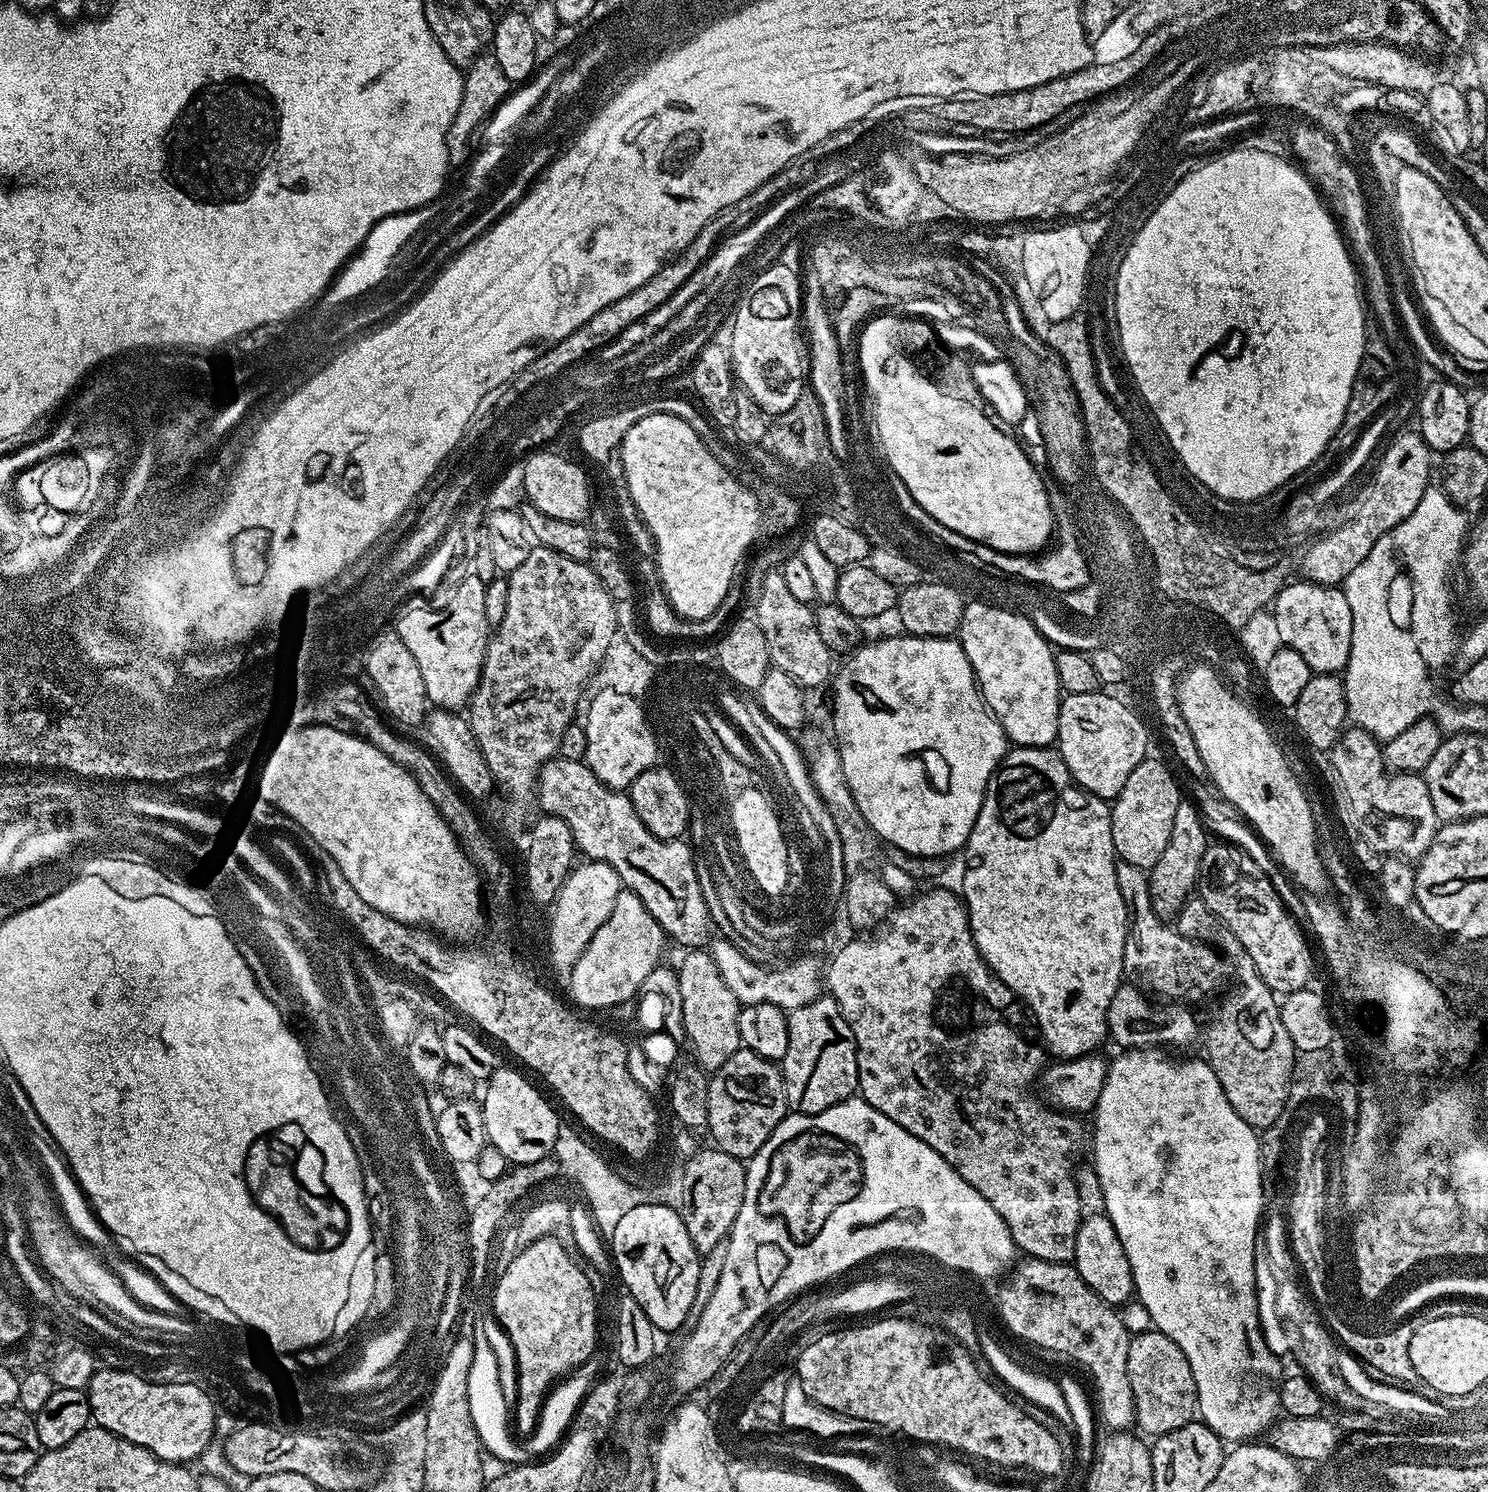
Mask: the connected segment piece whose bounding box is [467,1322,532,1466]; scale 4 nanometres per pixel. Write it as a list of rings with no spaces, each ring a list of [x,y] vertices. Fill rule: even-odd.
[[[485,1322],[475,1325],[473,1332],[473,1350],[468,1354],[470,1366],[469,1381],[467,1382],[467,1401],[470,1407],[470,1418],[474,1421],[474,1428],[478,1432],[481,1447],[505,1464],[517,1465],[527,1463],[531,1454],[523,1443],[514,1442],[510,1427],[510,1408],[504,1401],[504,1395],[500,1387],[498,1366],[500,1364],[499,1353],[496,1352],[488,1336],[488,1326]]]

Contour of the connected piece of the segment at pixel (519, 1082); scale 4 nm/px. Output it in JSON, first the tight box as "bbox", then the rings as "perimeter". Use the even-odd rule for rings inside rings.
{"bbox":[484,1067,562,1165],"perimeter":[[[497,1067],[486,1081],[484,1092],[484,1135],[487,1143],[493,1144],[506,1154],[509,1165],[536,1163],[553,1155],[553,1144],[558,1138],[562,1121],[556,1117],[552,1104],[527,1080],[512,1068]]]}

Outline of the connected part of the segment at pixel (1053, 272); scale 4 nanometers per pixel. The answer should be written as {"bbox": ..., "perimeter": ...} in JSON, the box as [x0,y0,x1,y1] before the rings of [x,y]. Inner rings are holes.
{"bbox":[1024,222,1090,322],"perimeter":[[[1064,222],[1061,228],[1053,228],[1052,226],[1041,227],[1044,236],[1032,236],[1032,240],[1028,240],[1028,248],[1024,248],[1024,268],[1028,268],[1028,280],[1032,280],[1032,288],[1036,288],[1036,292],[1040,292],[1040,301],[1042,302],[1042,317],[1045,321],[1053,322],[1060,319],[1070,318],[1072,315],[1081,311],[1084,303],[1084,283],[1086,282],[1086,274],[1088,273],[1088,258],[1090,255],[1090,240],[1086,237],[1083,227],[1077,226],[1075,223]]]}

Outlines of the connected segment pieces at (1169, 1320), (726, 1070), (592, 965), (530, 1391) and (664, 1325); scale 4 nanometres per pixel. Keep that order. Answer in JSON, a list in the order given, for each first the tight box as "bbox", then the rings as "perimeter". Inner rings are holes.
[{"bbox":[1092,1047,1282,1442],"perimeter":[[[1159,1047],[1129,1048],[1121,1051],[1116,1061],[1108,1064],[1106,1082],[1102,1086],[1102,1094],[1098,1094],[1098,1102],[1092,1120],[1092,1159],[1105,1196],[1103,1215],[1114,1226],[1118,1238],[1122,1242],[1122,1250],[1126,1250],[1126,1258],[1132,1267],[1134,1278],[1134,1296],[1142,1307],[1148,1311],[1153,1320],[1155,1331],[1166,1334],[1186,1354],[1186,1362],[1190,1362],[1190,1370],[1194,1370],[1196,1383],[1196,1406],[1198,1416],[1203,1423],[1214,1430],[1225,1442],[1252,1442],[1263,1437],[1271,1429],[1281,1415],[1279,1383],[1282,1379],[1281,1362],[1278,1356],[1270,1351],[1264,1331],[1261,1328],[1262,1307],[1257,1296],[1256,1264],[1254,1238],[1262,1232],[1262,1217],[1265,1215],[1264,1178],[1260,1168],[1260,1139],[1257,1129],[1251,1128],[1230,1106],[1214,1070],[1207,1059],[1200,1060],[1168,1060],[1167,1051]]]},{"bbox":[706,1046,789,1162],"perimeter":[[[742,1046],[711,1073],[706,1132],[712,1135],[711,1143],[726,1154],[745,1162],[751,1160],[789,1112],[781,1065],[762,1058],[762,1054]]]},{"bbox":[567,890,666,1009],"perimeter":[[[627,890],[620,891],[618,898],[614,898],[610,918],[598,926],[598,934],[590,938],[586,950],[582,950],[578,962],[567,973],[571,1003],[577,1009],[612,1008],[615,1004],[626,1003],[632,995],[633,999],[646,984],[646,974],[661,967],[664,943],[666,937],[662,926],[653,918],[650,910],[646,910],[642,898]]]},{"bbox":[492,1236,598,1433],"perimeter":[[[543,1236],[530,1246],[519,1249],[517,1256],[504,1268],[494,1284],[492,1310],[494,1320],[504,1327],[504,1336],[513,1343],[517,1358],[517,1400],[514,1407],[514,1428],[517,1433],[532,1433],[536,1428],[545,1396],[554,1385],[573,1373],[580,1365],[591,1361],[596,1348],[596,1300],[598,1294],[590,1286],[586,1274],[578,1270],[574,1258],[566,1254],[562,1242],[553,1236]]]},{"bbox":[610,1203,701,1333],"perimeter":[[[633,1203],[619,1219],[618,1226],[614,1227],[614,1234],[610,1237],[610,1253],[615,1271],[620,1271],[620,1280],[628,1287],[625,1288],[627,1295],[633,1296],[638,1306],[646,1310],[646,1318],[650,1318],[650,1322],[657,1330],[661,1333],[672,1332],[675,1328],[682,1327],[684,1323],[685,1325],[689,1323],[693,1315],[694,1294],[698,1290],[701,1253],[696,1251],[694,1242],[690,1242],[690,1234],[686,1234],[686,1226],[674,1209],[666,1205]]]}]

